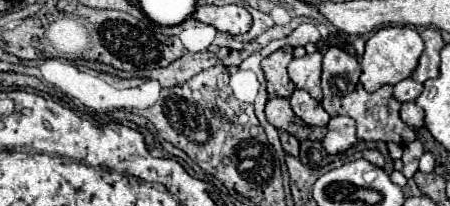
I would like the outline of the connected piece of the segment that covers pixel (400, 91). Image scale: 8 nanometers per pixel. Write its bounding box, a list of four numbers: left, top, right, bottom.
[393,79,423,103]

